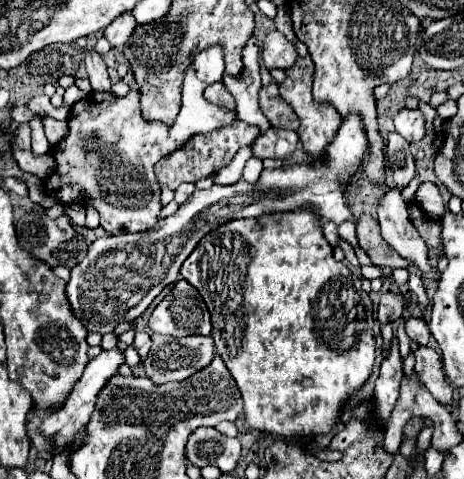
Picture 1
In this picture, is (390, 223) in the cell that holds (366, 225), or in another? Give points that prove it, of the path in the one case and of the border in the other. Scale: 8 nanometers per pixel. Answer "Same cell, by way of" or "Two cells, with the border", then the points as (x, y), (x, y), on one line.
Two cells, with the border (378, 220), (381, 236), (387, 241), (387, 244), (389, 244), (389, 246), (392, 246), (403, 258), (410, 260), (412, 262), (412, 265)

